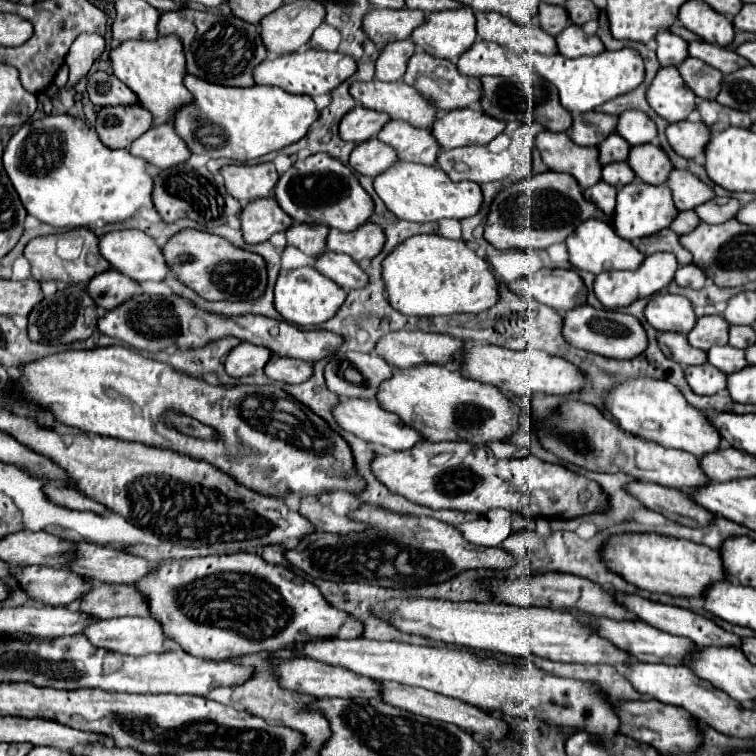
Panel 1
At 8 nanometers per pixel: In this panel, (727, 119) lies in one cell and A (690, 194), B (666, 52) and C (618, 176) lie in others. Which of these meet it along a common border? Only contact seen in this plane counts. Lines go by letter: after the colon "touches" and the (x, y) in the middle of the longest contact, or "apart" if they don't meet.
A: apart
B: apart
C: apart

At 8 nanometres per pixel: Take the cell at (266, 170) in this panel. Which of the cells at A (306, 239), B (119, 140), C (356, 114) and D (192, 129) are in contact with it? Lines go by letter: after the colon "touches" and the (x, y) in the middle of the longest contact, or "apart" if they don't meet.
A: apart
B: apart
C: apart
D: touches (238, 162)

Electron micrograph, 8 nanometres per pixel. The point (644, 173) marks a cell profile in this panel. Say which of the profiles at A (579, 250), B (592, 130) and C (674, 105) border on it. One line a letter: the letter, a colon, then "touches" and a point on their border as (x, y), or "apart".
A: apart
B: apart
C: apart

